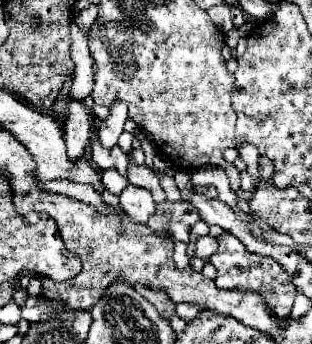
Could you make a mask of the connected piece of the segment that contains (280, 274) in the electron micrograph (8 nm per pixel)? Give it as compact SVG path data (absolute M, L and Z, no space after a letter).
M223 232L219 238L219 248L217 252L209 258L209 262L217 268L217 278L215 284L217 288L223 290L247 290L247 292L263 292L263 296L267 296L267 304L271 304L273 312L279 318L287 318L291 314L291 306L295 302L295 288L291 284L289 274L283 270L283 266L277 260L271 258L263 258L259 254L253 254L245 248L245 244L231 236L231 232Z

